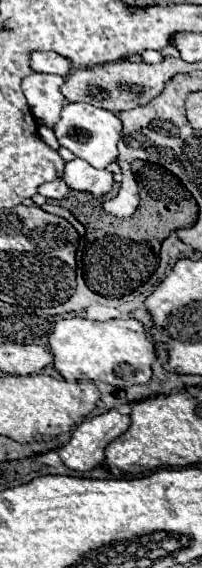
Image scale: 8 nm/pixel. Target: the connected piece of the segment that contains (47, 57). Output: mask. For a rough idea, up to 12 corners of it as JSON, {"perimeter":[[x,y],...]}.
{"perimeter":[[33,51],[37,73],[69,73],[69,61],[53,51]]}

